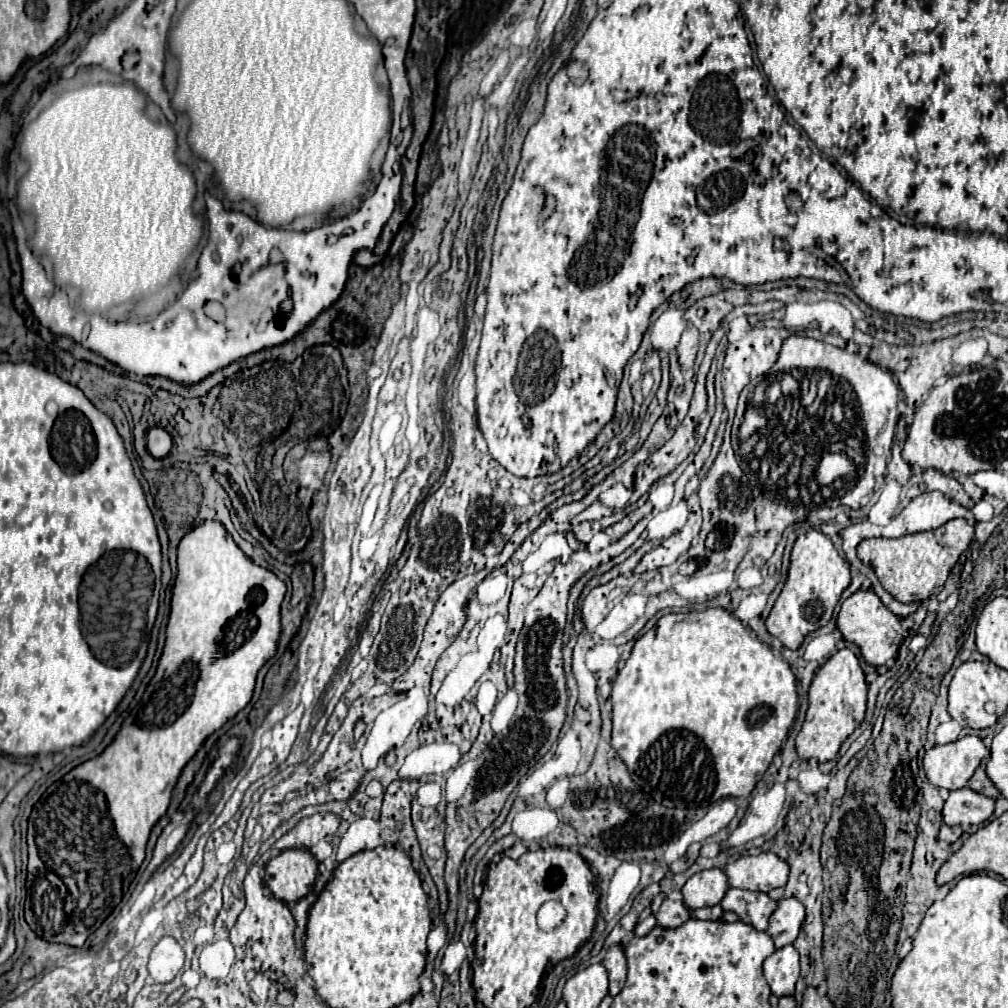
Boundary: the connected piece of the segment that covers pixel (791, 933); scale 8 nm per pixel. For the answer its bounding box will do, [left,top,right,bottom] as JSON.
[766,897,804,949]

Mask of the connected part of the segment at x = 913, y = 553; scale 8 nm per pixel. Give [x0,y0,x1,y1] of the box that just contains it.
[858,519,974,603]

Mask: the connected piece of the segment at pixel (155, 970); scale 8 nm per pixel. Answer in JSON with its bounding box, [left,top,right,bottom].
[148,935,184,983]

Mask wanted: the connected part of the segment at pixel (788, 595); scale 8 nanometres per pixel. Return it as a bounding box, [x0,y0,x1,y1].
[766,531,850,649]

